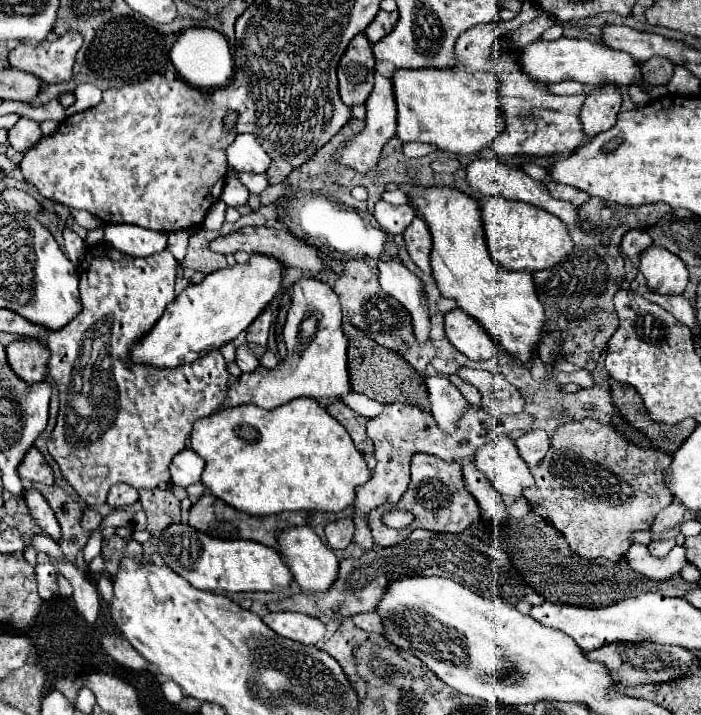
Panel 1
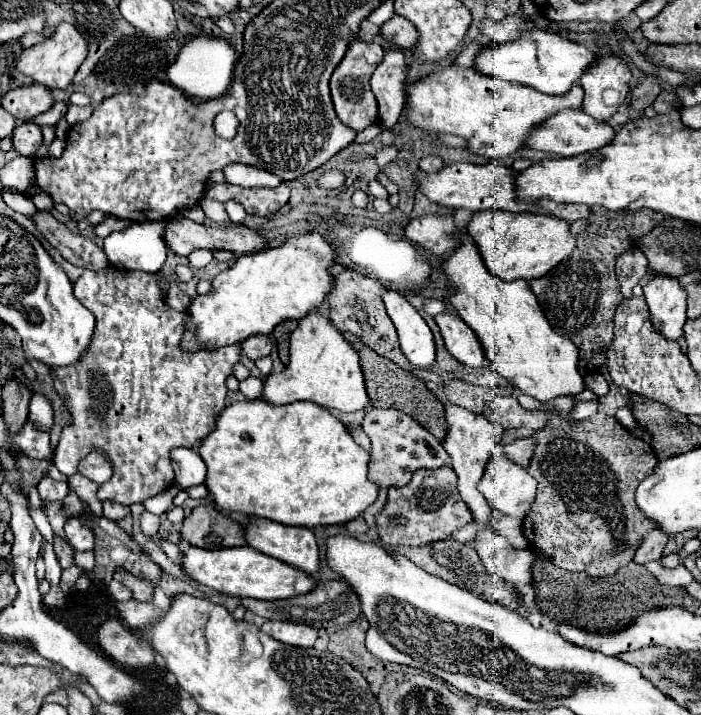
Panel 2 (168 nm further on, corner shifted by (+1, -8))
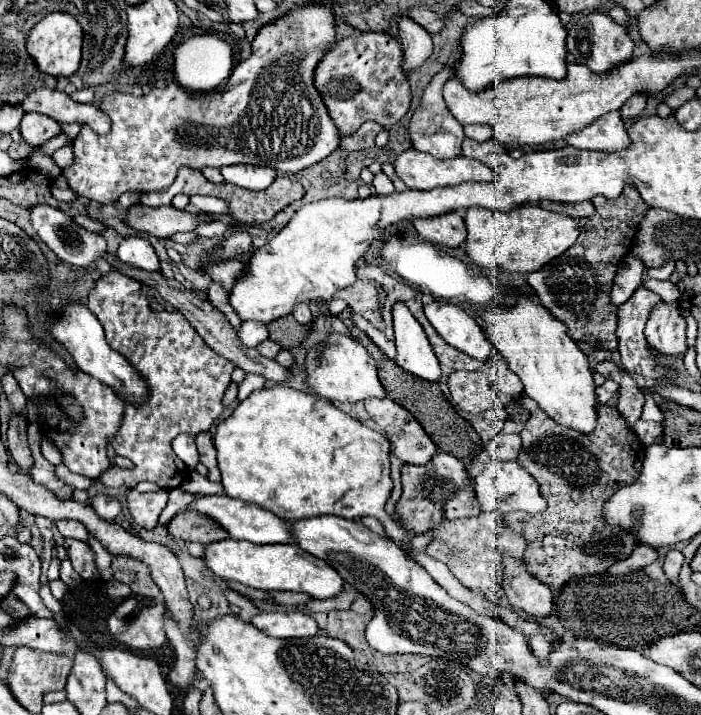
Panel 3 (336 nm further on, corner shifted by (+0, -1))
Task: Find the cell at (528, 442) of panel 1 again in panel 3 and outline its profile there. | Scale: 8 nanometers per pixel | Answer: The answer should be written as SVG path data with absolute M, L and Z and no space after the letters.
M500 433L488 443L490 455L496 459L502 459L502 461L516 459L520 449L522 449L522 441L520 441L520 435L516 435L516 433L512 433L512 435Z

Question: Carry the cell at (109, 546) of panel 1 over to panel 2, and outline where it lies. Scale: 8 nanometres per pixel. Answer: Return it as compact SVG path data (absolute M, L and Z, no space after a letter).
M117 570L115 572L115 580L121 582L123 586L127 586L133 594L135 600L143 600L143 602L149 602L153 598L153 586L141 578L135 578L133 574L129 574L127 570Z

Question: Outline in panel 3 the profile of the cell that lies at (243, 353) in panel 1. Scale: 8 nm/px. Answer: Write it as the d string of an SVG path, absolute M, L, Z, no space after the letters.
M248 373L246 377L244 377L244 381L240 383L240 391L238 391L238 399L242 401L242 399L246 399L252 391L256 391L256 389L262 389L264 387L264 383L266 383L266 379L262 377L262 375L254 375L254 373Z

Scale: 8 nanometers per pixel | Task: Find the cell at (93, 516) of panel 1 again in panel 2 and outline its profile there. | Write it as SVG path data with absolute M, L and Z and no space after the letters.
M71 518L65 522L65 538L75 550L93 550L93 534L77 522L77 518Z

